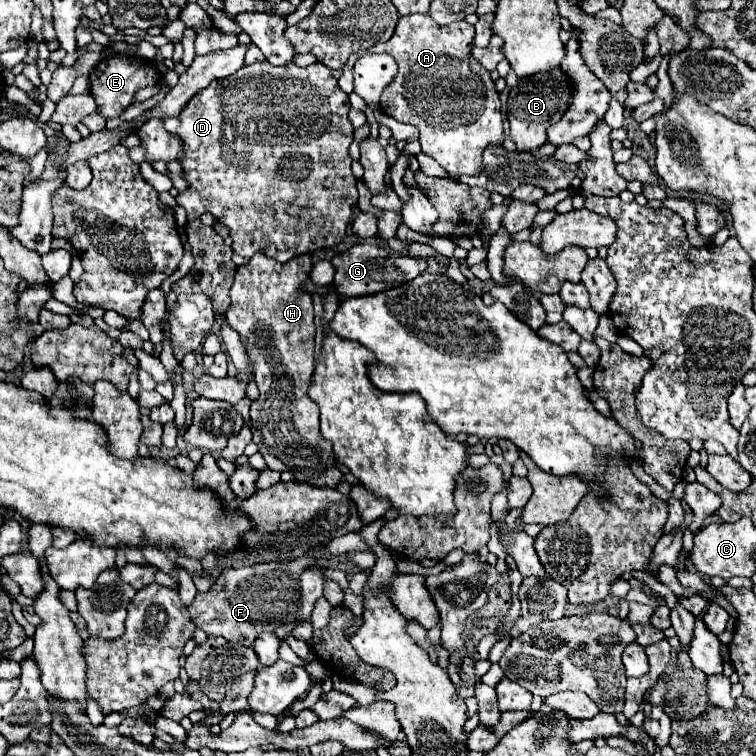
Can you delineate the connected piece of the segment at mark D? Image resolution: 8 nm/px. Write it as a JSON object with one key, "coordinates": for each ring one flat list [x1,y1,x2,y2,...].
{"coordinates":[[263,61,259,65,243,67,241,71,237,71,231,77,211,83,211,87,199,91,191,99,191,103,187,103,187,107,181,111,179,119,165,121,165,129,183,141,183,149,181,149,177,161,183,167,183,179,189,183,189,187,177,195,177,203,187,211,189,221,199,219,203,213,211,213,215,217,215,221,229,227,231,237,225,238,225,244,232,246,233,243,233,251,247,259,253,257,255,253,263,253,279,263,287,263,291,259,299,257,301,253,313,253,315,249,339,245,347,233,347,225,353,217,353,207,357,205,357,199,359,199,357,181,351,173,353,159,349,155,349,145,353,141,353,127,347,117,349,109,351,109,351,103,349,103,347,93,341,91,341,87,337,85,337,79,331,75,331,69,325,67,323,63,315,63,309,67,297,67,293,63,287,67,271,67,271,63]]}

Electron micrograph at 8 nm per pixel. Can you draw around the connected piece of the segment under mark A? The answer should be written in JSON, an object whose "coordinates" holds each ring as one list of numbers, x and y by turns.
{"coordinates":[[407,15,401,17,395,35,387,43,378,43,365,53,389,53,397,65,399,73,391,87,381,95,381,111,389,117,411,123,419,129,421,149,425,155,433,157,447,173,455,175,479,175,483,171,483,151,489,145,503,145,503,117,501,103,495,83,487,69,471,57,475,29,465,21,455,21,451,25,437,25,429,15]]}

